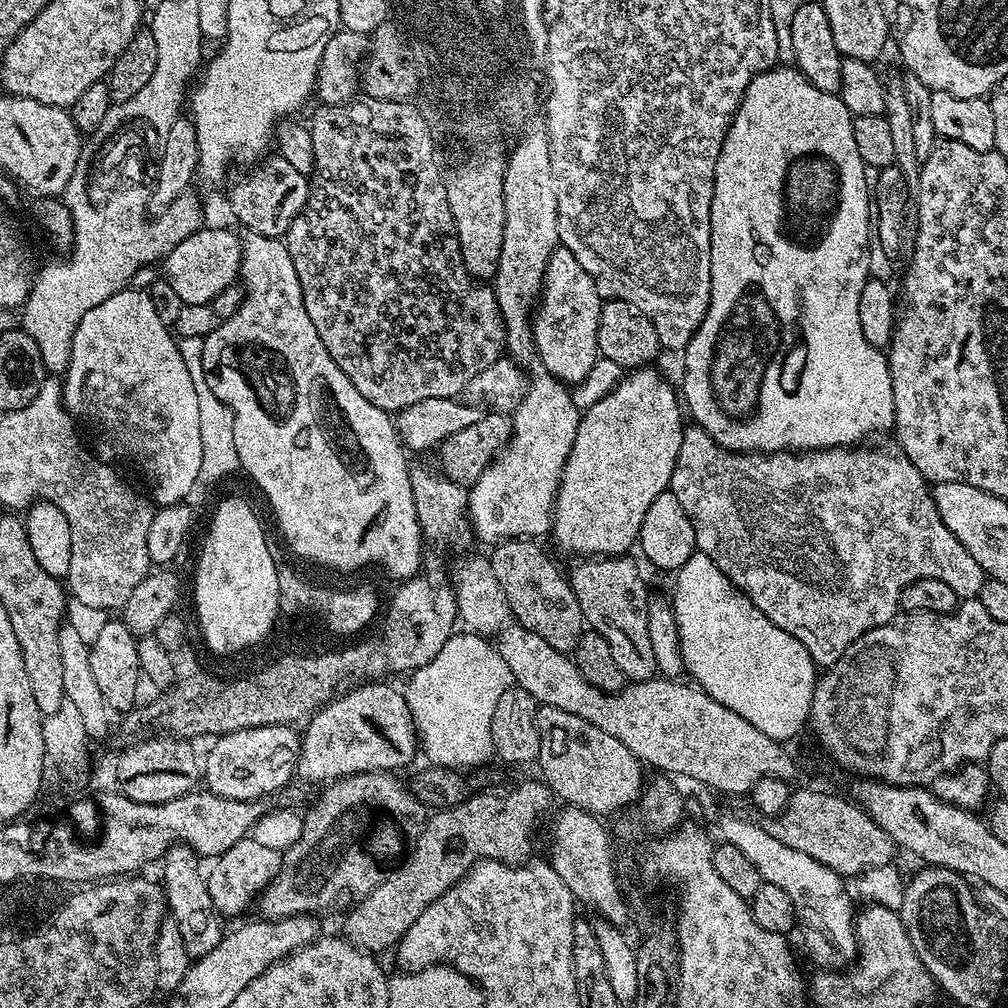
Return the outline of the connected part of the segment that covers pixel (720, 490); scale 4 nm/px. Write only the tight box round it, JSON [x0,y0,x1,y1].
[670,426,986,666]

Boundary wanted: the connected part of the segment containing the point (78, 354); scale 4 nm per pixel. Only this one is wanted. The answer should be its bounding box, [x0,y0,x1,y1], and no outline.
[62,286,202,505]

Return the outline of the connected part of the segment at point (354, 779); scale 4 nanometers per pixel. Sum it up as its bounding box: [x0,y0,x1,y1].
[259,771,426,920]

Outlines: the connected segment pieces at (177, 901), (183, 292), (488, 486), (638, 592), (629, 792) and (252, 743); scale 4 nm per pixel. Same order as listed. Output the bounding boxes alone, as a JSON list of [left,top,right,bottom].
[[162,846,226,958],[163,226,242,305],[468,370,582,546],[570,554,657,681],[536,706,646,818],[202,724,301,800]]

